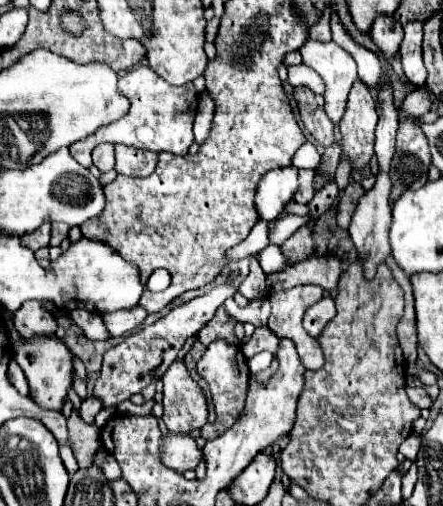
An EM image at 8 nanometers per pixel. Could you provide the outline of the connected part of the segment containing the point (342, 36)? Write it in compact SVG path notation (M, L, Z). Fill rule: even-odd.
M337 17L331 19L331 33L333 33L333 41L337 45L341 45L357 63L357 69L359 69L359 79L367 85L371 85L373 89L377 89L377 81L385 75L385 67L381 63L381 59L367 51L365 47L357 45L349 35L347 31L343 29L343 25L337 21Z

